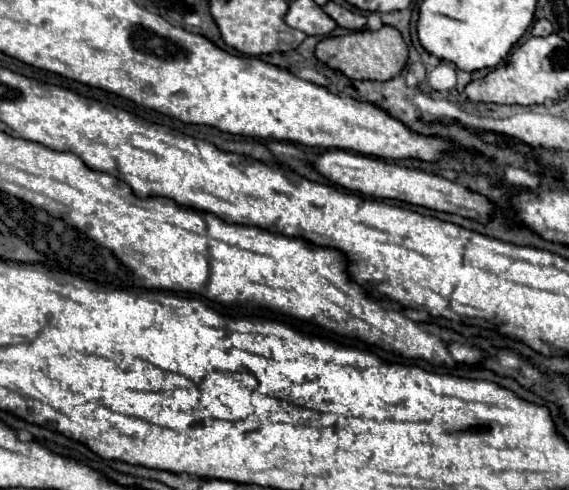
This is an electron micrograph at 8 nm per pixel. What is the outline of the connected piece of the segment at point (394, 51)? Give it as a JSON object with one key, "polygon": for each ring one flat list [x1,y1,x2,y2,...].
{"polygon":[[383,26,377,32,359,30,359,32,351,32,351,34,337,36,337,38,325,38,317,44,315,56,321,62,325,62,329,68,343,72,347,78,387,82,405,68,405,62,409,58,409,46,405,44,405,40,397,28]]}

